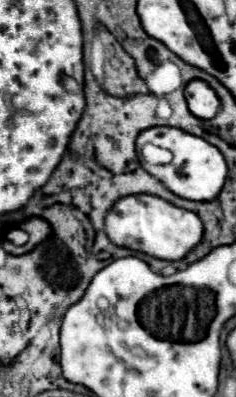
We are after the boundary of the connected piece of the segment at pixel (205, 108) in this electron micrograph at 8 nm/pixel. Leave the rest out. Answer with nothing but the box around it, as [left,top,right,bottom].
[185,80,219,120]

